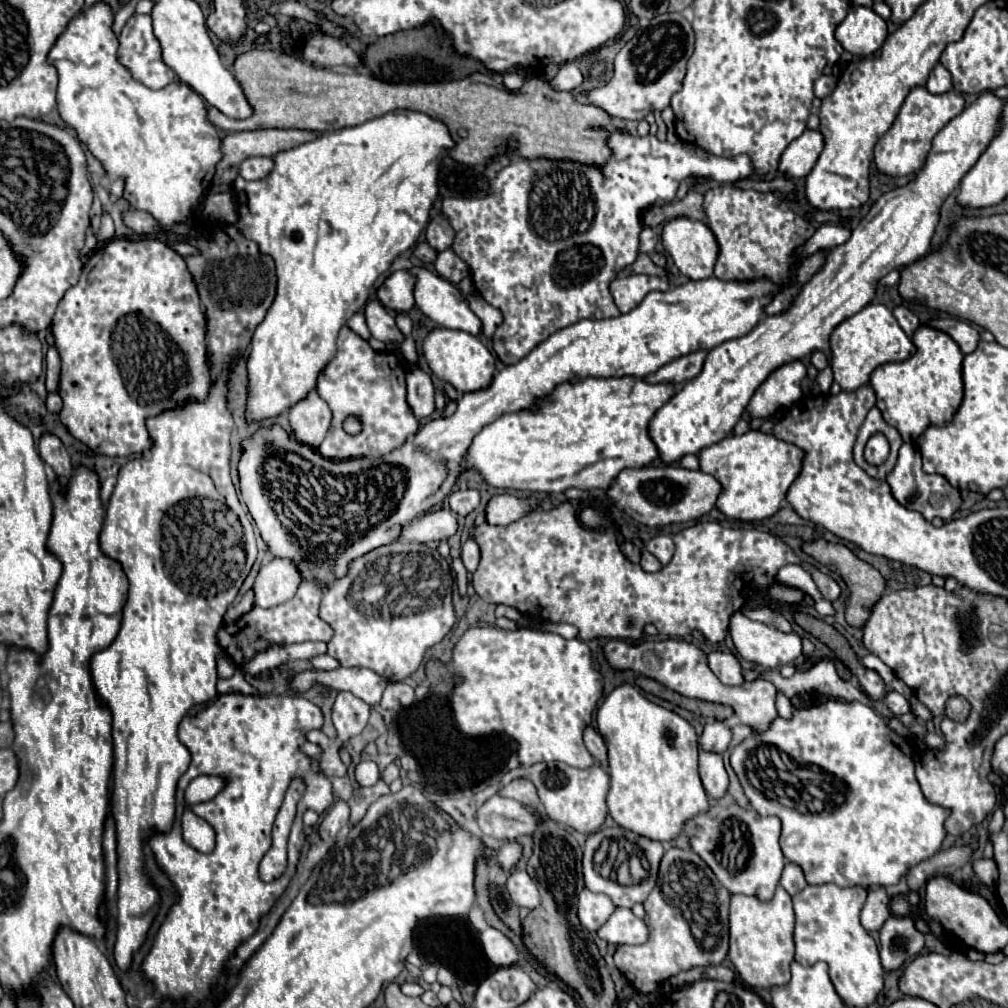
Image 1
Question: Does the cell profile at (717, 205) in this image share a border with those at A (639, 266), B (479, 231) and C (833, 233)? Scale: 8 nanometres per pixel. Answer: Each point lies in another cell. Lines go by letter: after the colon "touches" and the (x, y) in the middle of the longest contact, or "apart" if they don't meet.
A: apart
B: touches (724, 183)
C: touches (817, 249)

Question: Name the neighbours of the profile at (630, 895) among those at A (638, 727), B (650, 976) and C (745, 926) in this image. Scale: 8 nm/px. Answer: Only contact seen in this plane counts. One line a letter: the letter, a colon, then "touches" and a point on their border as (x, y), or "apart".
A: touches (642, 835)
B: touches (656, 877)
C: apart

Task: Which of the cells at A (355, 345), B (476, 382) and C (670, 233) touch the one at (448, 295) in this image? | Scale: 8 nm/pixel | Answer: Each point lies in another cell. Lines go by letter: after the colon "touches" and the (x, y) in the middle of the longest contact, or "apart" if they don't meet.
A: apart
B: touches (459, 329)
C: apart

